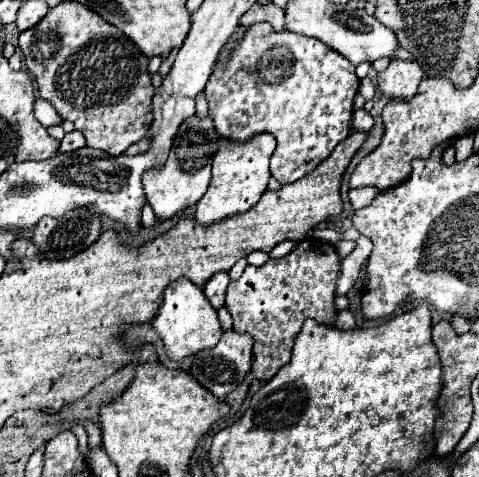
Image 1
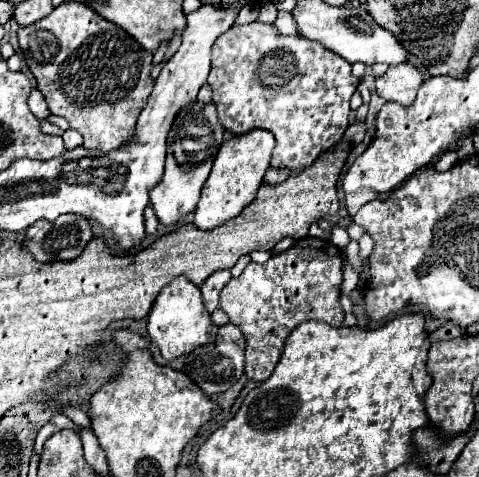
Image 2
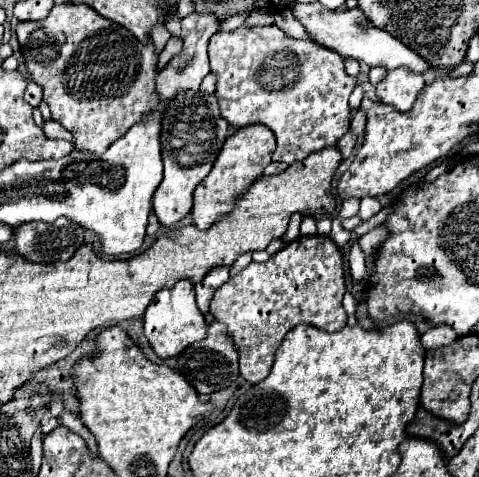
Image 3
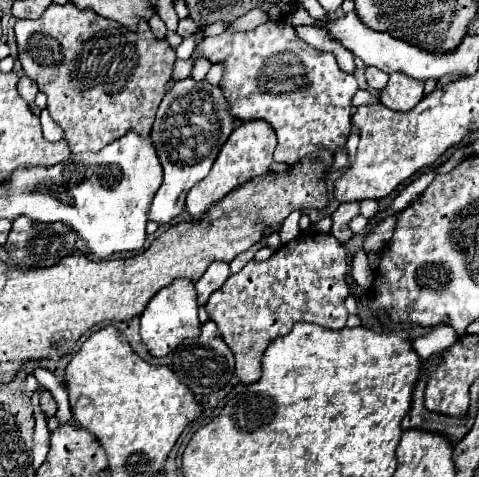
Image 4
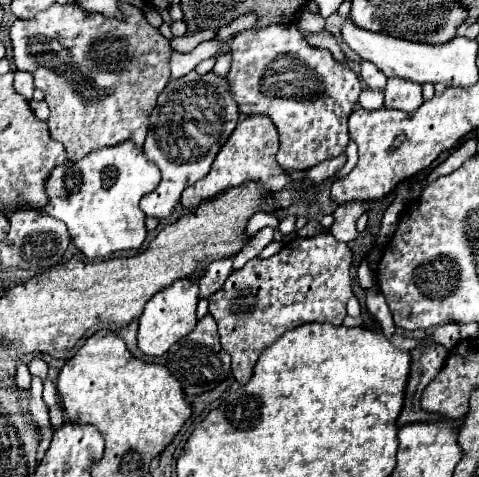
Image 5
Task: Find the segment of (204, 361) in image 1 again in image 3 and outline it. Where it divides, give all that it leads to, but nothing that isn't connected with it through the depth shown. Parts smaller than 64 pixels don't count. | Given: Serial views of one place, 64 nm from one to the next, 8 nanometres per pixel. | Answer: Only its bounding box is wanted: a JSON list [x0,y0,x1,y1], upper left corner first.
[178,322,240,396]

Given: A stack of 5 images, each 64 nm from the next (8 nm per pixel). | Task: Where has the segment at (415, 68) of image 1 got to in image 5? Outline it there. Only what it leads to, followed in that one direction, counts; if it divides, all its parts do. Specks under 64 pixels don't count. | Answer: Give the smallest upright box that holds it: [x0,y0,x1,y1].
[384,76,422,112]

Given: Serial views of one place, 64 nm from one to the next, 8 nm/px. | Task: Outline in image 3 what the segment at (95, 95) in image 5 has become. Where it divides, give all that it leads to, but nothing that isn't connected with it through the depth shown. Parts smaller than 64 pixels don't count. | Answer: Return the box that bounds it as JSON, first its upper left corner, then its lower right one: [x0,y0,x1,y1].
[16,4,158,154]

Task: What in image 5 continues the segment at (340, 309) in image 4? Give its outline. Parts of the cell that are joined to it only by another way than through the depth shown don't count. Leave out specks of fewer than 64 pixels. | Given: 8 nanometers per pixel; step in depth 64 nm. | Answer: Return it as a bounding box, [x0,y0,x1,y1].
[208,232,352,384]

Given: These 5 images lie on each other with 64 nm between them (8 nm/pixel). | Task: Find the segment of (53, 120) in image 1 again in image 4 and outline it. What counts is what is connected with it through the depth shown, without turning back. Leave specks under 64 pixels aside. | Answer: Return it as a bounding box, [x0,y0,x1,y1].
[18,76,40,102]

